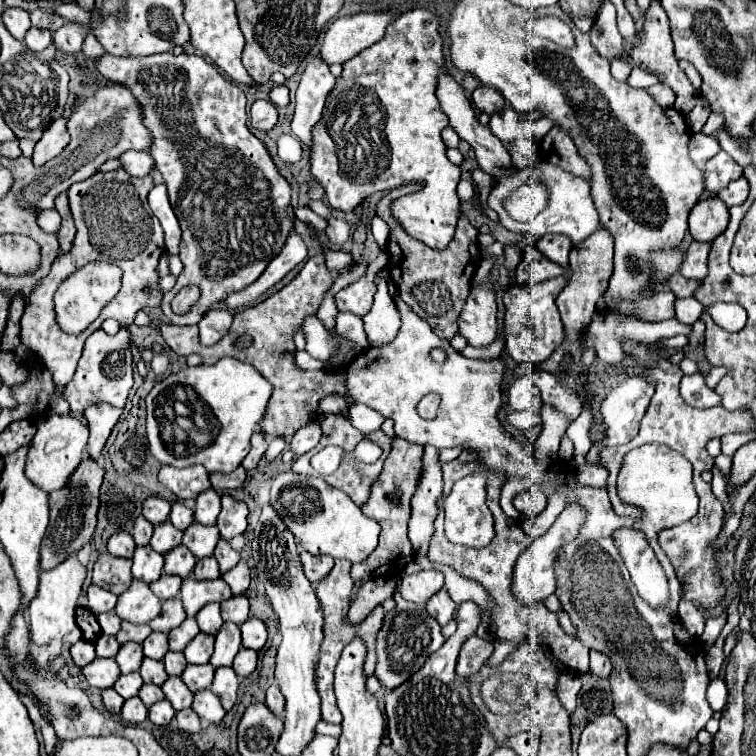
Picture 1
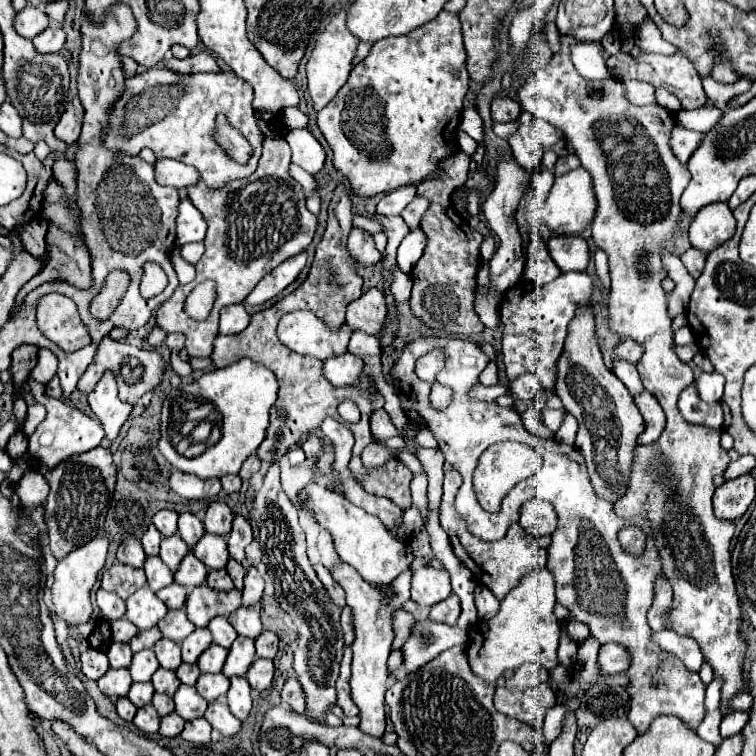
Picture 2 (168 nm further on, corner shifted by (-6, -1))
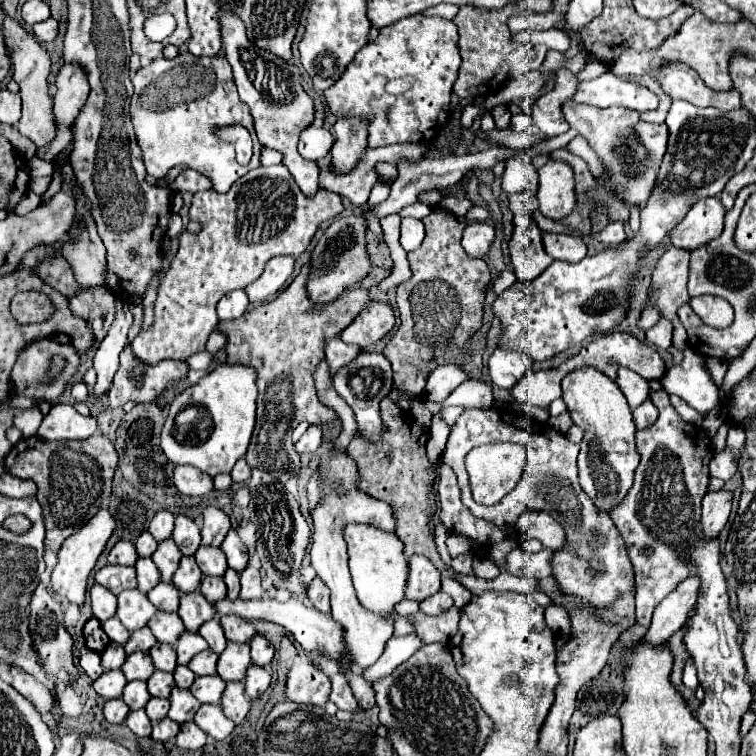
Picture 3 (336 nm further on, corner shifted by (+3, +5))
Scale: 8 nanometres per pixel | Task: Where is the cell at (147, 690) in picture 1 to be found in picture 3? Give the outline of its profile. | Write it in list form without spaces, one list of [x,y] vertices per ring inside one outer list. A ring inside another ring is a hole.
[[[154,699],[146,705],[146,713],[152,719],[152,723],[162,721],[168,715],[168,699]]]

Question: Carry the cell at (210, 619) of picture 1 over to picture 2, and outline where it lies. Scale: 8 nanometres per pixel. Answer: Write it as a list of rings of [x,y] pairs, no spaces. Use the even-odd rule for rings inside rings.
[[[217,615],[217,617],[213,617],[213,619],[209,621],[209,629],[211,629],[211,633],[213,633],[213,643],[217,643],[217,645],[221,645],[221,647],[225,647],[225,649],[229,649],[231,643],[235,641],[235,637],[237,637],[235,629],[233,629],[233,627],[227,623],[227,619],[221,617],[221,615]]]

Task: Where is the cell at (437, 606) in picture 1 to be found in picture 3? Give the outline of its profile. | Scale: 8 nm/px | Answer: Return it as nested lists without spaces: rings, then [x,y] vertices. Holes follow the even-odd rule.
[[[438,591],[436,595],[424,599],[424,601],[420,603],[420,609],[422,609],[426,615],[442,615],[442,613],[448,611],[452,605],[454,605],[452,597],[446,595],[444,591]]]

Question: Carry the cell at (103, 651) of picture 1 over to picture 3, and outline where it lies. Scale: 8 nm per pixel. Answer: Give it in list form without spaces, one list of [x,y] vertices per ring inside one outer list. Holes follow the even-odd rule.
[[[108,643],[108,647],[104,649],[102,653],[102,665],[106,671],[110,669],[120,669],[126,661],[126,653],[124,653],[124,647],[118,645],[118,643]]]

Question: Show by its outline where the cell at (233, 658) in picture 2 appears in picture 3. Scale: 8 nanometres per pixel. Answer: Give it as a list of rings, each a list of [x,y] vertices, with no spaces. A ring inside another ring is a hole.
[[[228,643],[218,659],[218,675],[228,681],[244,681],[246,669],[250,665],[250,645],[248,643]]]

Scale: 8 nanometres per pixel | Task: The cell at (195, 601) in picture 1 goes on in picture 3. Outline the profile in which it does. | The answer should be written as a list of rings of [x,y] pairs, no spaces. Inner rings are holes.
[[[200,591],[198,593],[182,593],[178,615],[184,621],[186,631],[190,631],[190,633],[196,633],[200,629],[200,625],[204,625],[206,621],[216,617],[212,603],[206,601],[206,597],[200,595]]]

